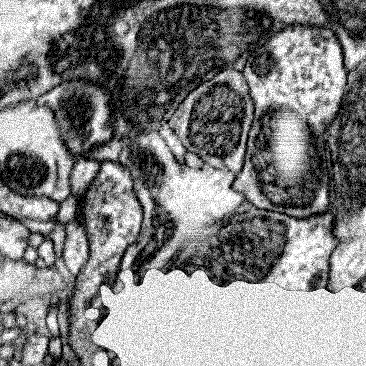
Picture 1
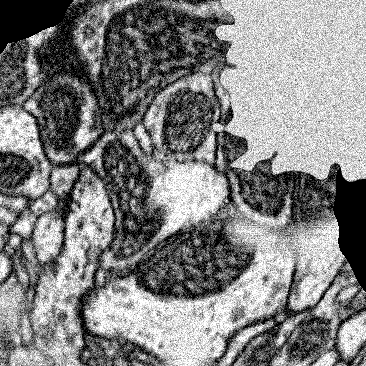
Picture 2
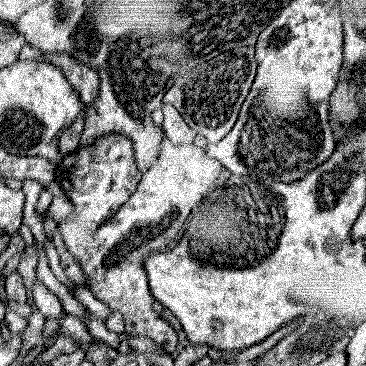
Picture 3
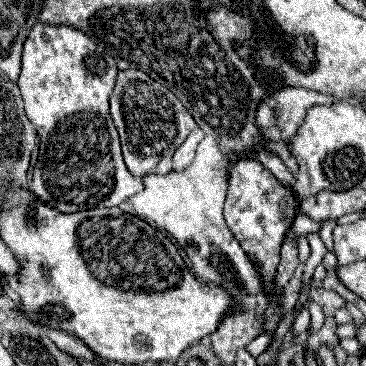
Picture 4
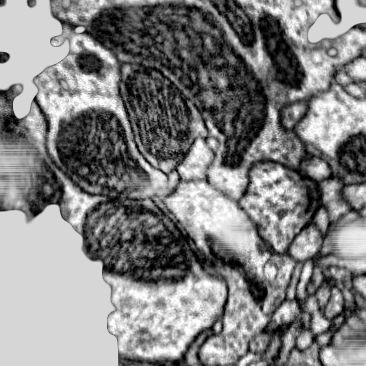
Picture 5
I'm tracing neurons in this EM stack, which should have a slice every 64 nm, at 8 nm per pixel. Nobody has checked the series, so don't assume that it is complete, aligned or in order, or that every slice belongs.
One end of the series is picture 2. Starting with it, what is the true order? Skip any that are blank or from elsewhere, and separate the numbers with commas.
2, 1, 4, 3, 5

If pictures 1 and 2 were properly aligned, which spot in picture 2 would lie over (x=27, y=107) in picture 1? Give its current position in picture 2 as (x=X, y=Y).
(x=13, y=111)

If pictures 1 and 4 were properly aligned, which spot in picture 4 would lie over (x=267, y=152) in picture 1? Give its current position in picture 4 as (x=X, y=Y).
(x=98, y=152)

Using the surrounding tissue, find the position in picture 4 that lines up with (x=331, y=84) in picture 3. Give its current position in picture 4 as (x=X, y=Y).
(x=31, y=115)

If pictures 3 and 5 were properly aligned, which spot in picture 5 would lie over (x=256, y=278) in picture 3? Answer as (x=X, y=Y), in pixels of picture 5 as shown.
(x=116, y=289)

